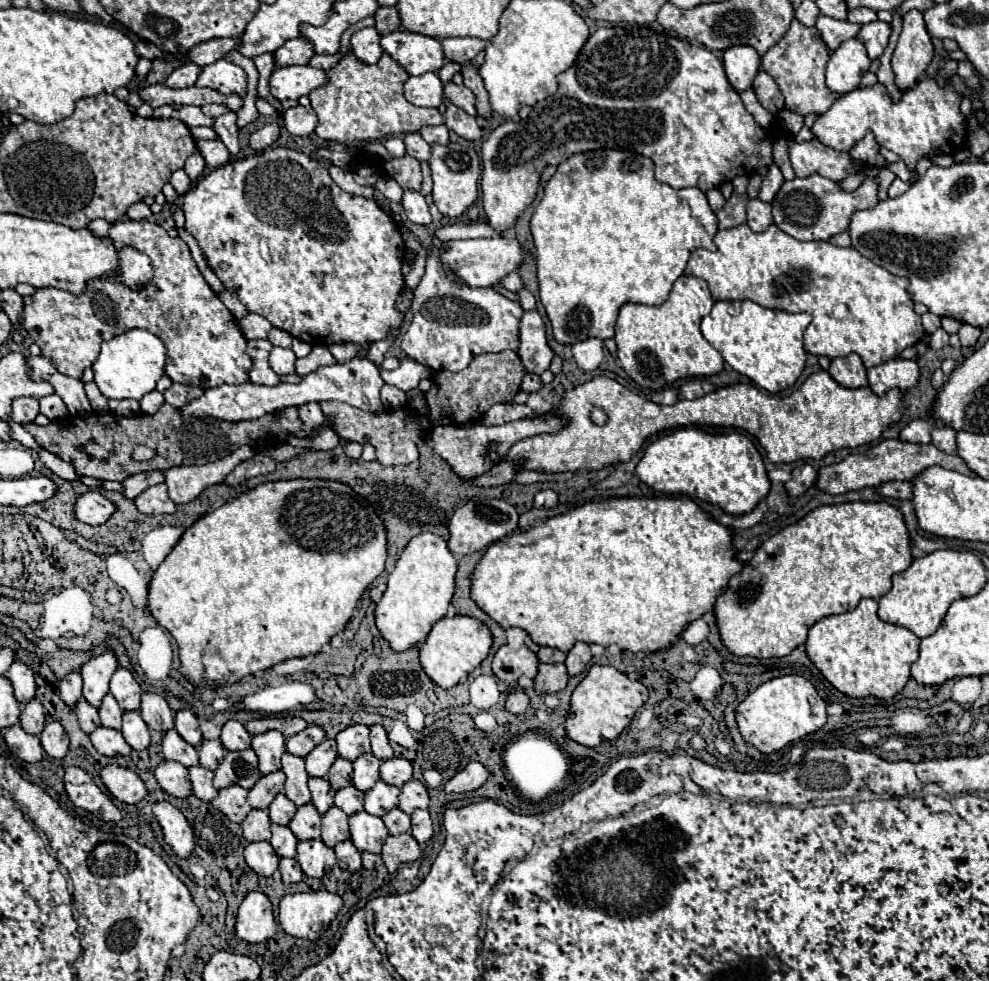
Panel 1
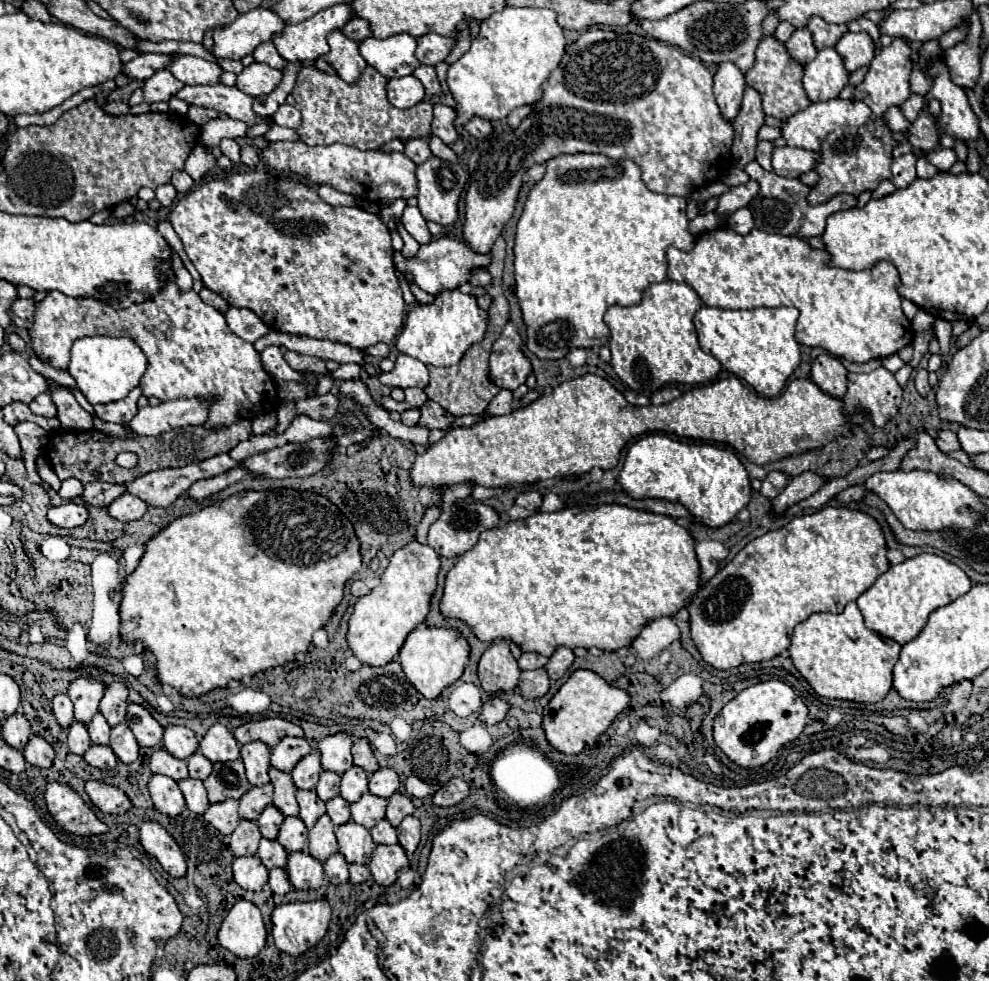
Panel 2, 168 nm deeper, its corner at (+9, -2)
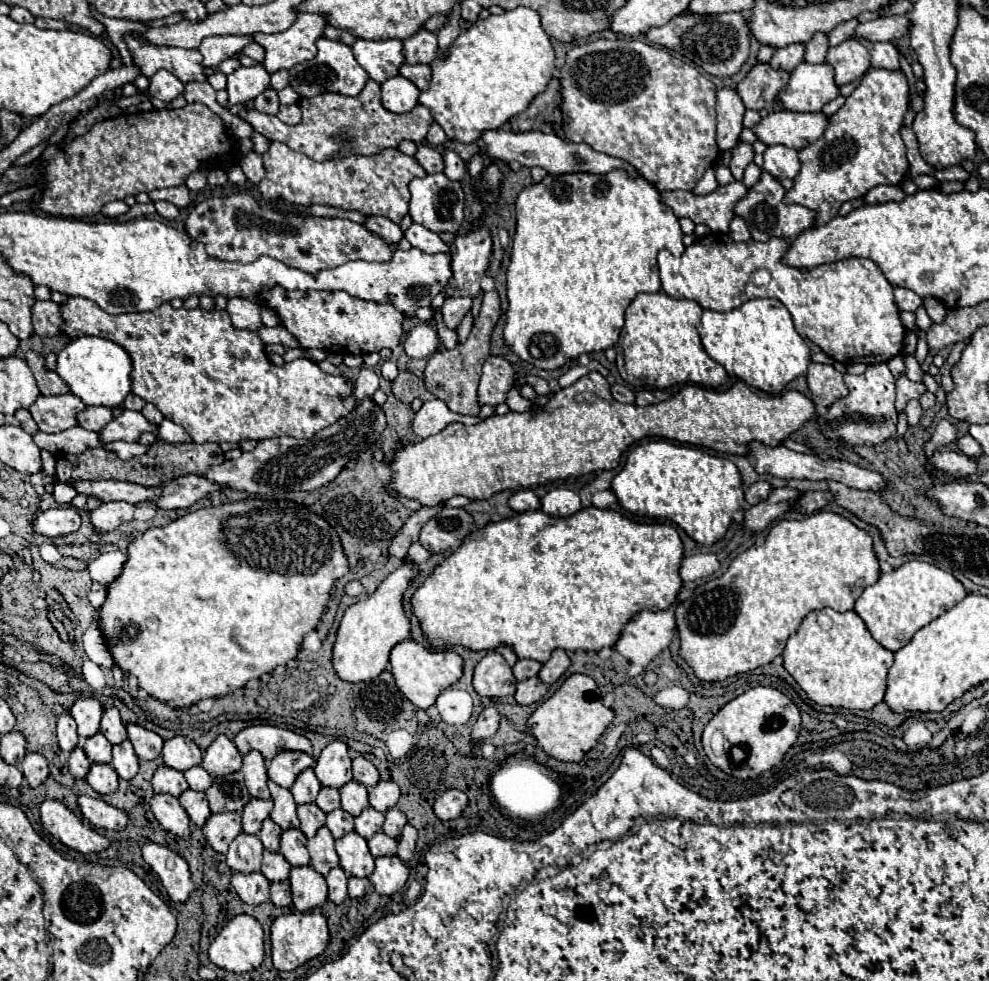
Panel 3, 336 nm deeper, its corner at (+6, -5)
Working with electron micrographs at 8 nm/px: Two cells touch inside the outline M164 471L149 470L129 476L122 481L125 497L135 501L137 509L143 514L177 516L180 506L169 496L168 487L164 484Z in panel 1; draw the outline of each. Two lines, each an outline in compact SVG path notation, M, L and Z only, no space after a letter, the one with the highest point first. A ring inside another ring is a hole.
M149 470L148 472L141 472L129 476L129 478L122 481L125 489L122 490L125 497L134 500L141 492L145 491L149 486L155 484L162 484L165 481L164 471Z
M164 483L149 486L137 498L134 498L134 501L139 512L143 514L177 516L179 514L177 510L180 510L180 506L171 500L168 487Z

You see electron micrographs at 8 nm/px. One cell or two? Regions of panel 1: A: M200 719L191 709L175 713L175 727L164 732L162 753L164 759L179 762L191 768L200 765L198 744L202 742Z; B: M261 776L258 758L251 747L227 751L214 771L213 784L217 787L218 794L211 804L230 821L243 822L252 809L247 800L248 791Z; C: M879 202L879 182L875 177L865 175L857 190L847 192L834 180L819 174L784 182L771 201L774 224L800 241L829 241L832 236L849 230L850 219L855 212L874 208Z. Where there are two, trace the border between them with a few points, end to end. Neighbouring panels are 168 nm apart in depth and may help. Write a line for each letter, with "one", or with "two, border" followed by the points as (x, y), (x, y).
A: two, border (174, 727), (188, 743), (197, 747)
B: two, border (218, 789), (226, 785), (238, 784), (247, 791)
C: one

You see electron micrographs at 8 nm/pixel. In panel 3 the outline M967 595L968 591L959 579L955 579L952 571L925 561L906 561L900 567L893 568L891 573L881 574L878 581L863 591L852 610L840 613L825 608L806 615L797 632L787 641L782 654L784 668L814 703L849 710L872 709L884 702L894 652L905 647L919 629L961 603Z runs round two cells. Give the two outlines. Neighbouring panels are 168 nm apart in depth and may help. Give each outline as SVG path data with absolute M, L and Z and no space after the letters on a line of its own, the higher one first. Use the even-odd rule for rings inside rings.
M910 560L893 568L891 573L881 574L878 581L863 591L852 610L863 619L877 643L897 652L919 629L961 603L967 595L968 591L952 571L943 570L938 564Z
M831 608L811 611L801 622L797 632L789 637L782 657L783 665L800 685L808 699L819 705L849 710L868 710L884 702L887 676L894 663L894 652L877 643L865 622L855 611L840 613Z

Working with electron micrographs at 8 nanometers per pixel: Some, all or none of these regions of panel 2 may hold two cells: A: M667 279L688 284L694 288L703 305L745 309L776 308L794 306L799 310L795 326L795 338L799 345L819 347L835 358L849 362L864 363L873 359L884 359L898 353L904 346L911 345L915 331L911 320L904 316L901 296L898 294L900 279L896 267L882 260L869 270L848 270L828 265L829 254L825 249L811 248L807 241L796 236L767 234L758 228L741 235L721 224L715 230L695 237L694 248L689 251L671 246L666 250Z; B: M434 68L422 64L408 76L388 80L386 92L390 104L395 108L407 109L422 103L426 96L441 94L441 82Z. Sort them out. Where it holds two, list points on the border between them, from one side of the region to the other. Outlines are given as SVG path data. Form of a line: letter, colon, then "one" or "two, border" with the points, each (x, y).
A: one
B: two, border (412, 73), (422, 84), (425, 96)

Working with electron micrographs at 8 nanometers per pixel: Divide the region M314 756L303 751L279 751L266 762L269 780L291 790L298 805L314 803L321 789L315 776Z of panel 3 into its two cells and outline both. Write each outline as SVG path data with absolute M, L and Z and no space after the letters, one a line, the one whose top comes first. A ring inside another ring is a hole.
M279 751L273 759L266 762L269 780L281 787L290 789L297 776L308 767L314 768L315 760L312 754L303 751Z
M308 767L299 773L293 785L290 787L291 794L298 805L314 803L321 789L321 783L315 776L314 768Z

